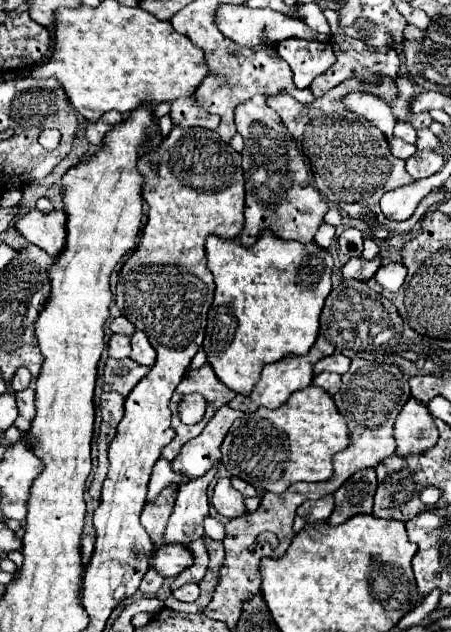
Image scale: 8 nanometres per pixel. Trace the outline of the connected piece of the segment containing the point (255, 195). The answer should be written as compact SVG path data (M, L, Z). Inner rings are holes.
M253 96L251 100L235 108L235 126L245 140L243 172L245 172L245 228L239 236L241 244L251 246L263 228L271 228L283 240L311 242L319 224L323 222L329 204L319 190L309 184L305 162L297 150L297 144L281 118L265 102L265 96Z

